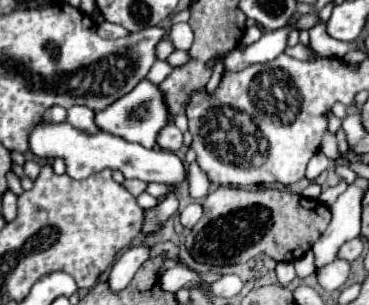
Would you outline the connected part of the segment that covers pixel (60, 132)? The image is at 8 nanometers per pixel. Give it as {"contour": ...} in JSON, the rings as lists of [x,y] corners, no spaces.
{"contour":[[[45,121],[39,123],[29,135],[29,145],[37,157],[63,157],[65,165],[67,165],[67,173],[73,179],[85,179],[105,167],[119,169],[129,179],[133,177],[133,179],[141,179],[147,183],[155,181],[155,183],[165,183],[171,187],[177,187],[187,179],[183,159],[171,151],[145,149],[137,143],[129,143],[129,141],[115,137],[111,133],[105,133],[105,131],[87,135],[87,133],[71,127],[69,123],[57,123],[57,125],[45,123]]]}

